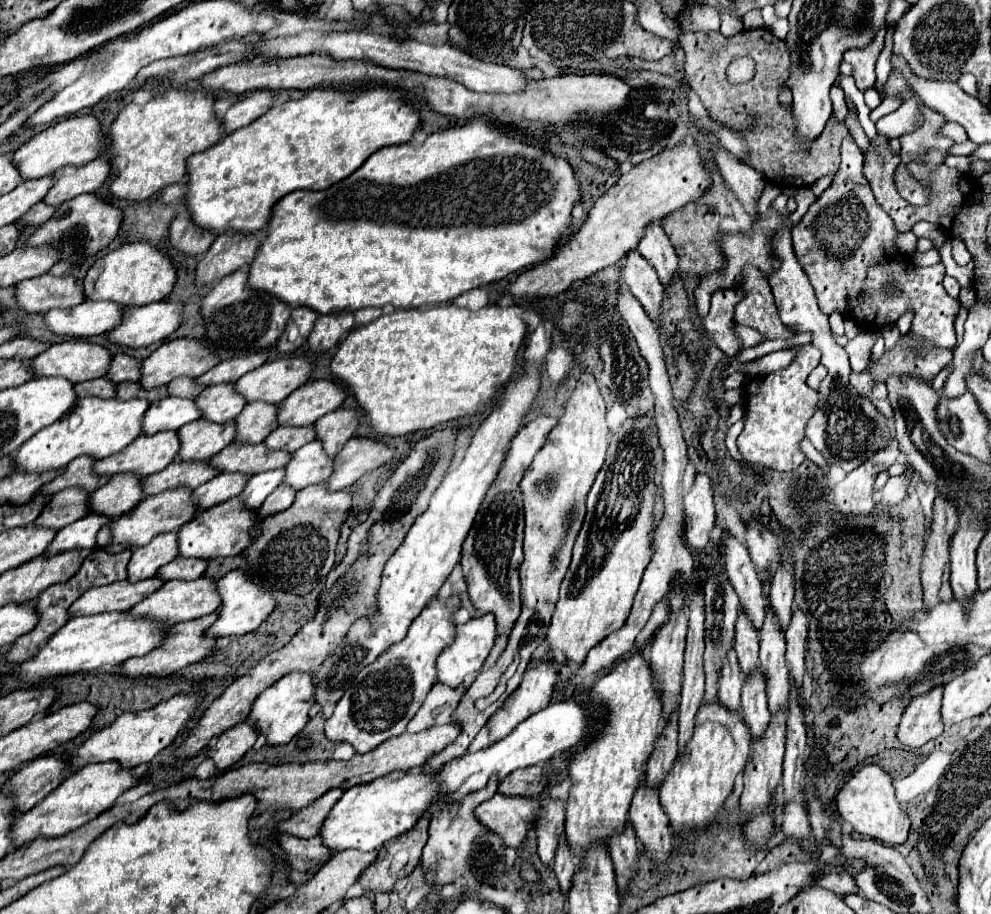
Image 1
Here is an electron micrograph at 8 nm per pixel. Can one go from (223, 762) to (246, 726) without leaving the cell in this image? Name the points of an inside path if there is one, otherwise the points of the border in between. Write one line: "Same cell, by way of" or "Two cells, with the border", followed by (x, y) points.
Same cell, by way of (239, 748)

